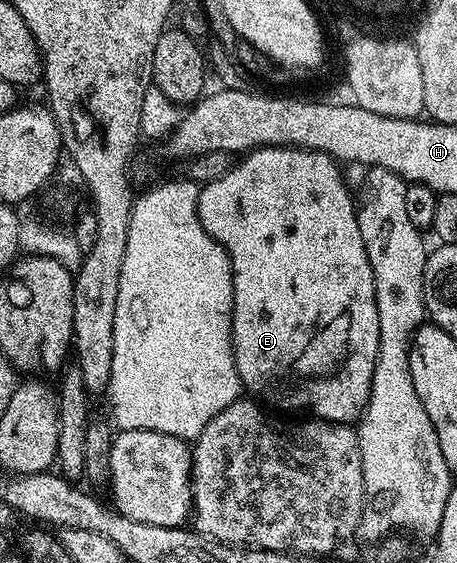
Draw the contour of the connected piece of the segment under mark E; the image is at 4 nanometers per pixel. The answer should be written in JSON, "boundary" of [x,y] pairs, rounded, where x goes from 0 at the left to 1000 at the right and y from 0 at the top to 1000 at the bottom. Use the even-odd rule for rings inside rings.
{"boundary":[[[567,259],[560,266],[532,272],[514,286],[512,297],[490,306],[490,313],[481,313],[481,320],[449,325],[435,336],[433,389],[446,412],[455,412],[455,419],[470,423],[495,442],[495,451],[503,458],[503,480],[512,485],[508,604],[516,661],[530,677],[532,694],[567,709],[584,707],[573,710],[593,723],[611,721],[613,726],[626,728],[637,721],[643,728],[670,728],[661,732],[707,742],[711,750],[775,753],[790,744],[810,709],[832,618],[832,561],[823,554],[818,485],[814,469],[805,462],[805,448],[796,440],[796,426],[788,419],[779,359],[775,366],[775,352],[766,346],[766,337],[757,332],[757,323],[740,300],[744,300],[742,290],[720,274],[698,266],[665,266],[659,259]]]}

